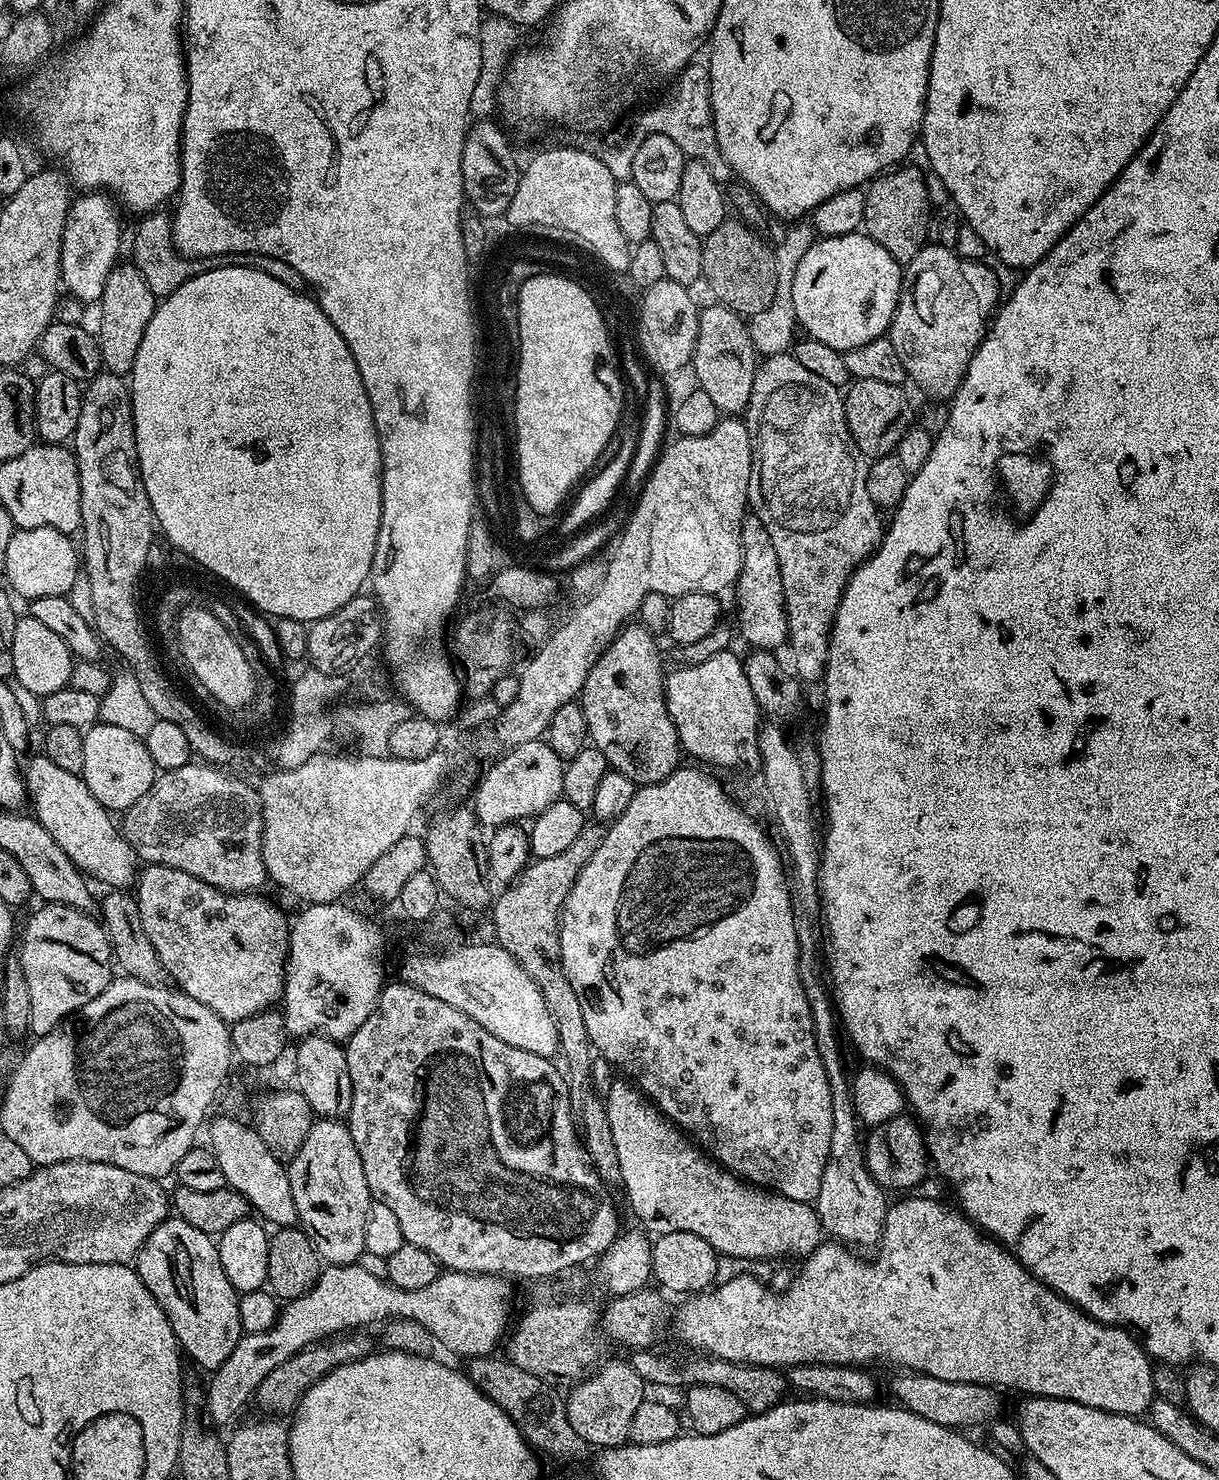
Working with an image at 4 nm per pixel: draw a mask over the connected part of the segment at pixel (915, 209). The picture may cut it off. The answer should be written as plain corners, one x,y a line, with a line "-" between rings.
896,166
879,175
867,185
864,197
863,231
878,246
890,250
895,260
907,262
929,243
928,223
932,220
932,208
928,205
928,184
916,168

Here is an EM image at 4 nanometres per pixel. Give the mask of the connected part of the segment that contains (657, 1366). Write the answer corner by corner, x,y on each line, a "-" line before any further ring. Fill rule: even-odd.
640,1350
633,1355
636,1357
631,1357
630,1360
632,1369
648,1386
657,1384
660,1388
681,1388
681,1390
687,1390
696,1384
722,1386
742,1402
748,1414
765,1412
784,1403
790,1392
787,1375
779,1368
760,1368
757,1364
735,1364
707,1354
655,1356
654,1353
652,1350

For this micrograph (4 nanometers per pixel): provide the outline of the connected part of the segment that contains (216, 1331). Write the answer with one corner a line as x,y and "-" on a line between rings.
169,1218
146,1238
134,1261
146,1290
154,1294
176,1335
176,1342
196,1364
214,1370
230,1358
242,1329
238,1318
240,1296
222,1270
217,1241
190,1222

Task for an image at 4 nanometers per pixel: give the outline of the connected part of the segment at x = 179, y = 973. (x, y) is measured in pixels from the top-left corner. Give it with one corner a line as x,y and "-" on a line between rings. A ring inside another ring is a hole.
161,864
147,865
139,873
134,885
134,895
138,902
138,914
142,914
142,926
146,930
154,950
158,950
158,958
162,958
162,966
166,966
171,983
181,992
185,992
194,1002
202,1002
202,1006
210,1006
218,1018
226,1022
235,1022
242,1018
250,1018
259,1012
267,1012
273,1006
281,1003
284,994
284,968
288,964
288,930
289,917
284,917
284,912
276,904
271,904
264,894
255,892
224,892
221,888
210,886
190,874
186,874
177,868
162,866

